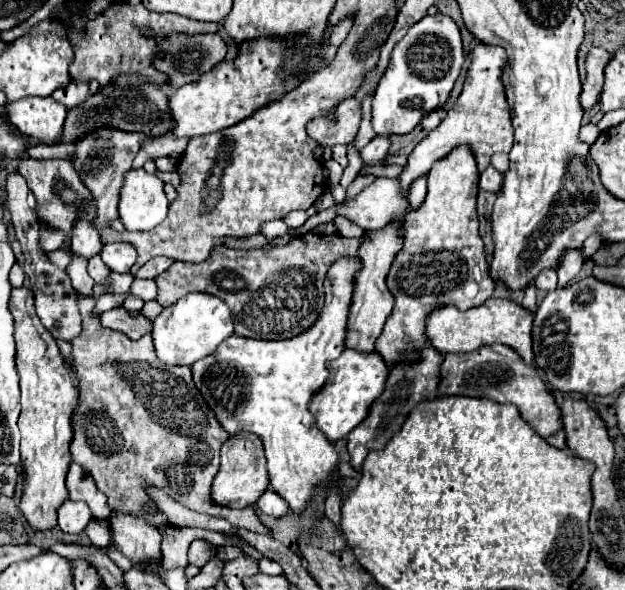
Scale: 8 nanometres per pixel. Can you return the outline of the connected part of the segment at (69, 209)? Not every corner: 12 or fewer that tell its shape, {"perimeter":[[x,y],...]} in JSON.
{"perimeter":[[22,157],[38,217],[60,231],[94,219],[90,191],[66,159]]}

